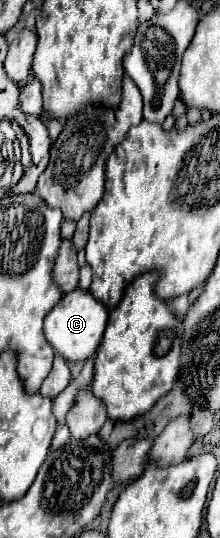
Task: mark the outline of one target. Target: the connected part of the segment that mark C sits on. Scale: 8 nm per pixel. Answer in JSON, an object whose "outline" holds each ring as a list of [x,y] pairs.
{"outline":[[[80,288],[62,296],[62,300],[52,308],[52,312],[44,320],[44,334],[50,346],[68,362],[84,362],[96,354],[96,348],[102,342],[104,328],[108,322],[108,308],[94,300],[90,292]]]}

